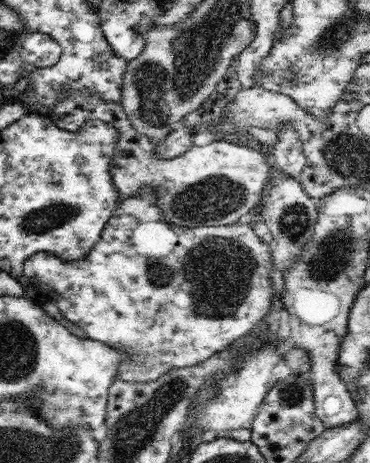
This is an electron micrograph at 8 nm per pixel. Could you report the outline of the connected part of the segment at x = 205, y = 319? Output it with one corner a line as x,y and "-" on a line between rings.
143,185
133,197
127,197
125,201
118,203
113,215
103,228
101,240
83,260
69,263
59,260
59,257
55,255
38,252
24,262
23,274
29,278
31,286
38,289
40,293
45,293
51,302
61,310
64,319
81,327
87,338
103,342
125,354
125,357
119,363
119,367
117,367
117,379
129,383
146,383
156,381
164,375
163,373
167,373
171,369
191,367
191,365
203,363
213,353
223,351
231,343
248,335
249,331
255,327
255,323
259,323
271,309
274,295
271,271
274,267
271,251
262,239
253,232
252,221
249,217
229,225
195,227
193,229
179,227
169,223
160,213
156,204
154,189
148,187
148,185

